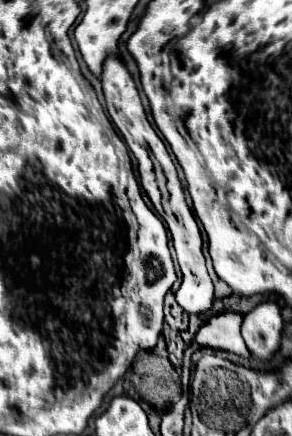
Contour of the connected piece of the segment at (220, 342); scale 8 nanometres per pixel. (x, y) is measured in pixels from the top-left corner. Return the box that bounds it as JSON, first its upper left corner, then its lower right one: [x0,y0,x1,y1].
[185,311,251,365]

